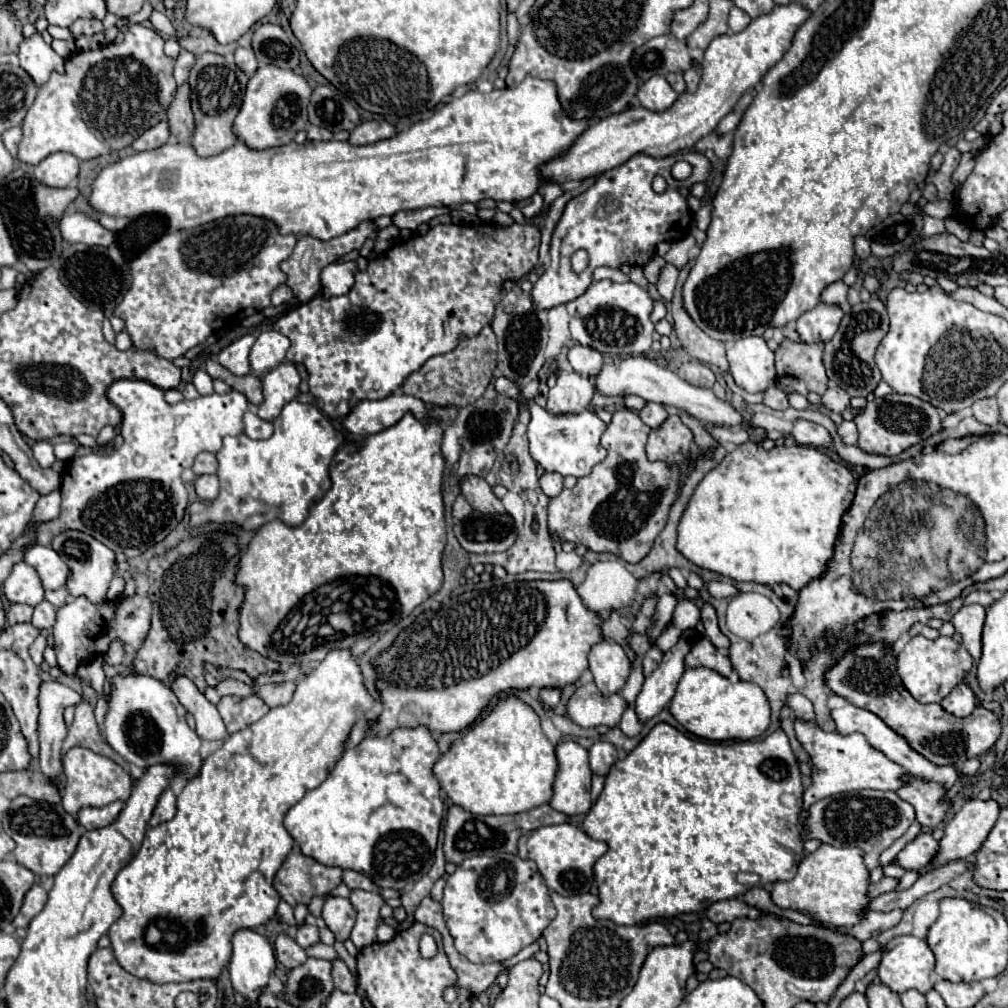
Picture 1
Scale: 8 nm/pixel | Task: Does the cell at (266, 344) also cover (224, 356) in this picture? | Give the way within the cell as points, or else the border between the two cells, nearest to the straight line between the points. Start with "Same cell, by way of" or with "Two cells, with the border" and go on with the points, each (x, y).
Two cells, with the border (252, 374), (252, 369), (250, 366), (248, 356), (251, 347), (254, 345), (254, 342), (256, 341), (256, 335)

